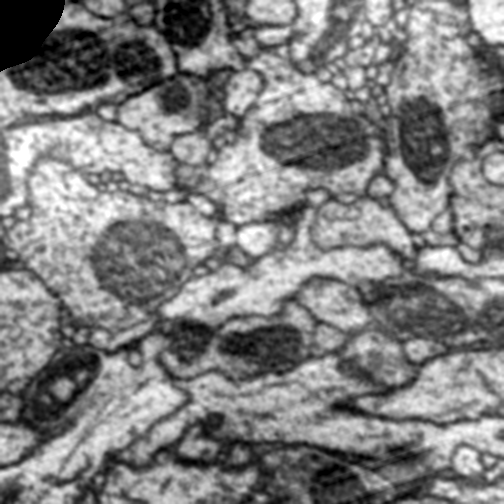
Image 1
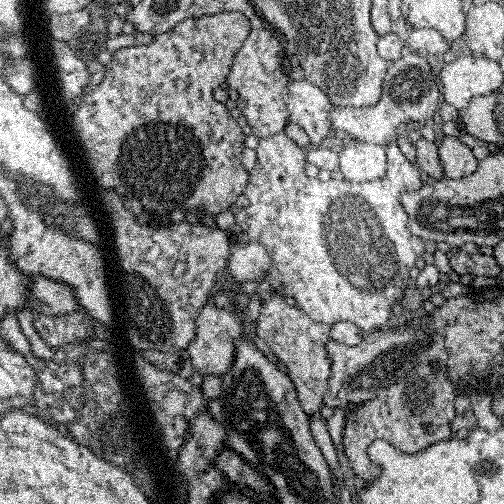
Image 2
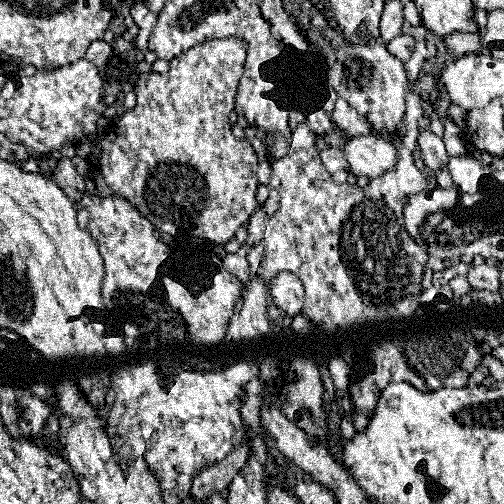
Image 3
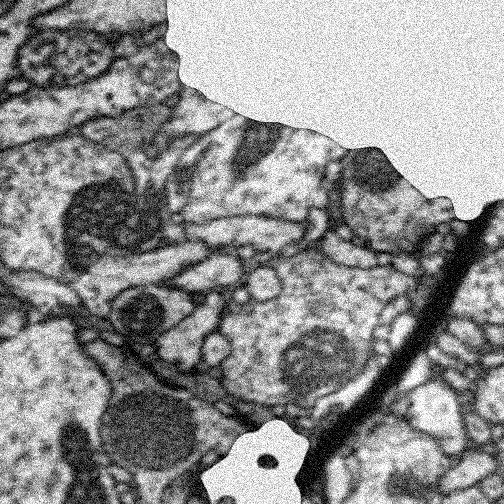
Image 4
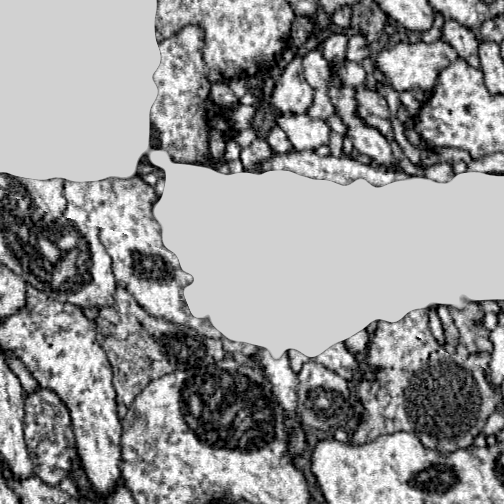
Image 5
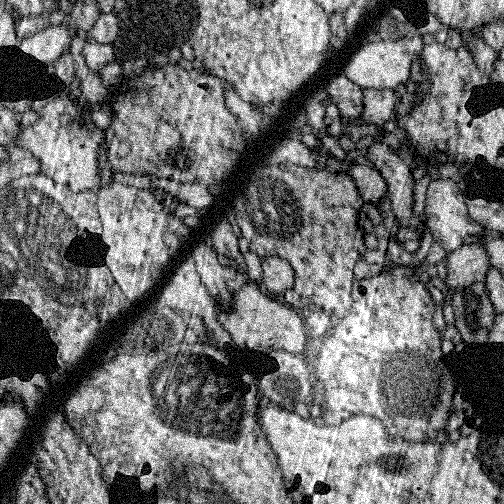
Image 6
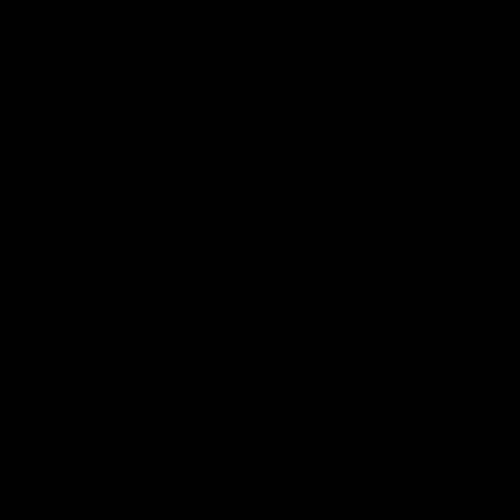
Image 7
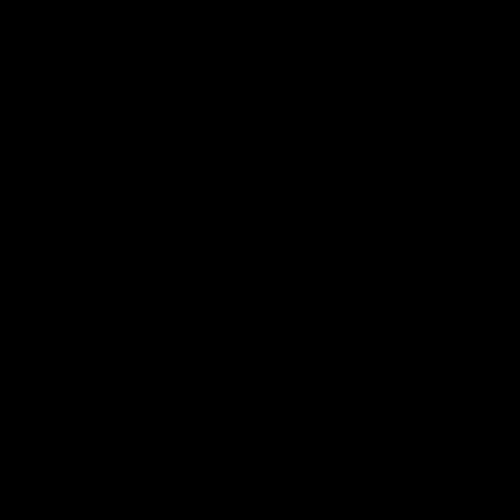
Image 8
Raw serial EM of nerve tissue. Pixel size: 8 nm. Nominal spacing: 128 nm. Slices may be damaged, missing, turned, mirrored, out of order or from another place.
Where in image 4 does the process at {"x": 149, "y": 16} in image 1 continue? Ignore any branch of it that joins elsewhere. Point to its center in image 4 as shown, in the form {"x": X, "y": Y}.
{"x": 454, "y": 347}

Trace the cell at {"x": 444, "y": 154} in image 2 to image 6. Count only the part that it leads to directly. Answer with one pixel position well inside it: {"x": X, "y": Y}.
{"x": 448, "y": 217}

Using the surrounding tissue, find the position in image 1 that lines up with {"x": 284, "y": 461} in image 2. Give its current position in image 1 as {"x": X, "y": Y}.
{"x": 454, "y": 311}

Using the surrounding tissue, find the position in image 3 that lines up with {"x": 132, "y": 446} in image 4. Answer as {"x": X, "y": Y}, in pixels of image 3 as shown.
{"x": 447, "y": 365}

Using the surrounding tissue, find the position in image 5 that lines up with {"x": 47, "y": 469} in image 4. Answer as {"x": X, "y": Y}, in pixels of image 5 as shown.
{"x": 480, "y": 503}

